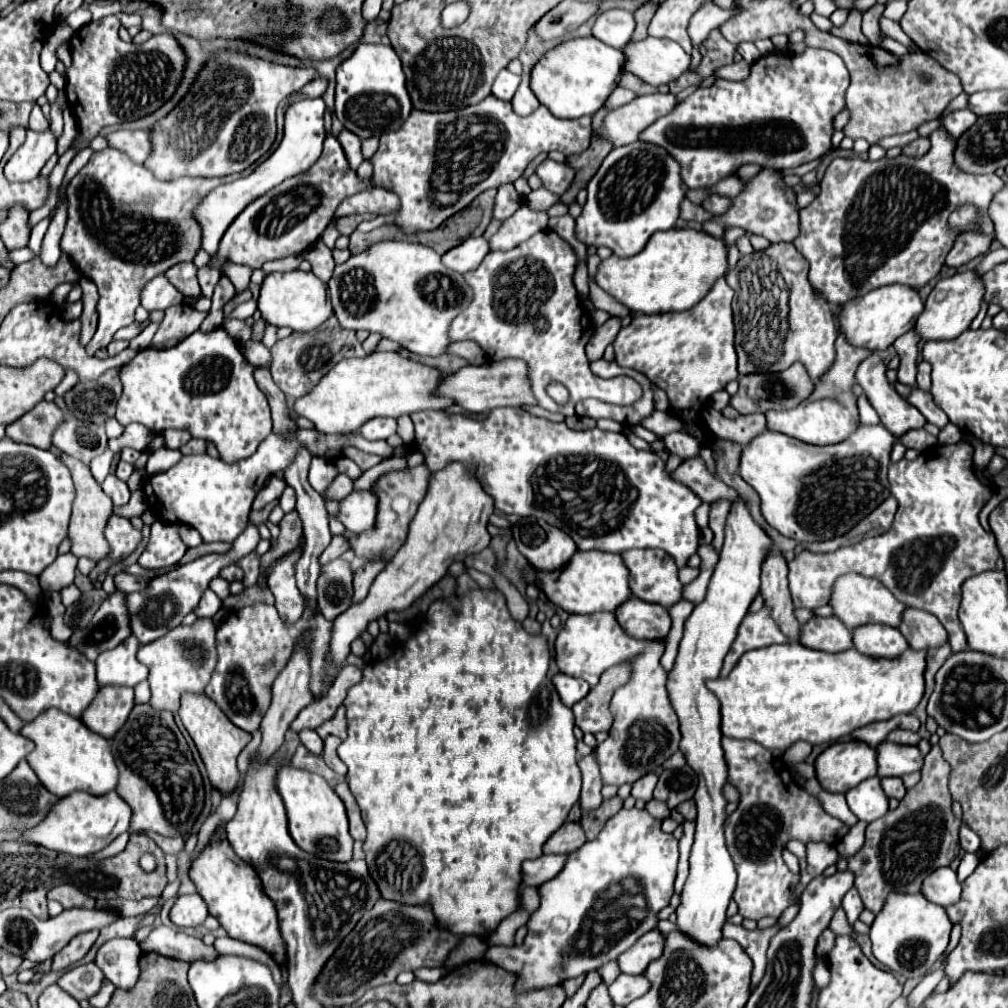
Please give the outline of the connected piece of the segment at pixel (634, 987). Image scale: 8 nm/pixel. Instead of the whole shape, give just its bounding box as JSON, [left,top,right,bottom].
[608,975,650,1005]

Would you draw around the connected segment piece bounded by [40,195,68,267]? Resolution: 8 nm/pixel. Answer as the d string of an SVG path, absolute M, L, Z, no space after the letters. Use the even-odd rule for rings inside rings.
M66 195L62 199L62 203L58 205L54 217L52 217L52 223L46 231L46 237L42 241L42 251L40 251L40 259L52 267L58 263L62 251L60 251L60 239L62 239L62 233L64 233L64 225L66 225L66 209L68 209L68 203L66 203Z

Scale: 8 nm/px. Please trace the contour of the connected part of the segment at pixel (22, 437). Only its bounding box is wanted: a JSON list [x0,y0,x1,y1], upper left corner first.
[6,401,64,449]

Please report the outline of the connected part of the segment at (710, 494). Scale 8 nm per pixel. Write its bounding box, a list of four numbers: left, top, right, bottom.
[670,457,738,501]

